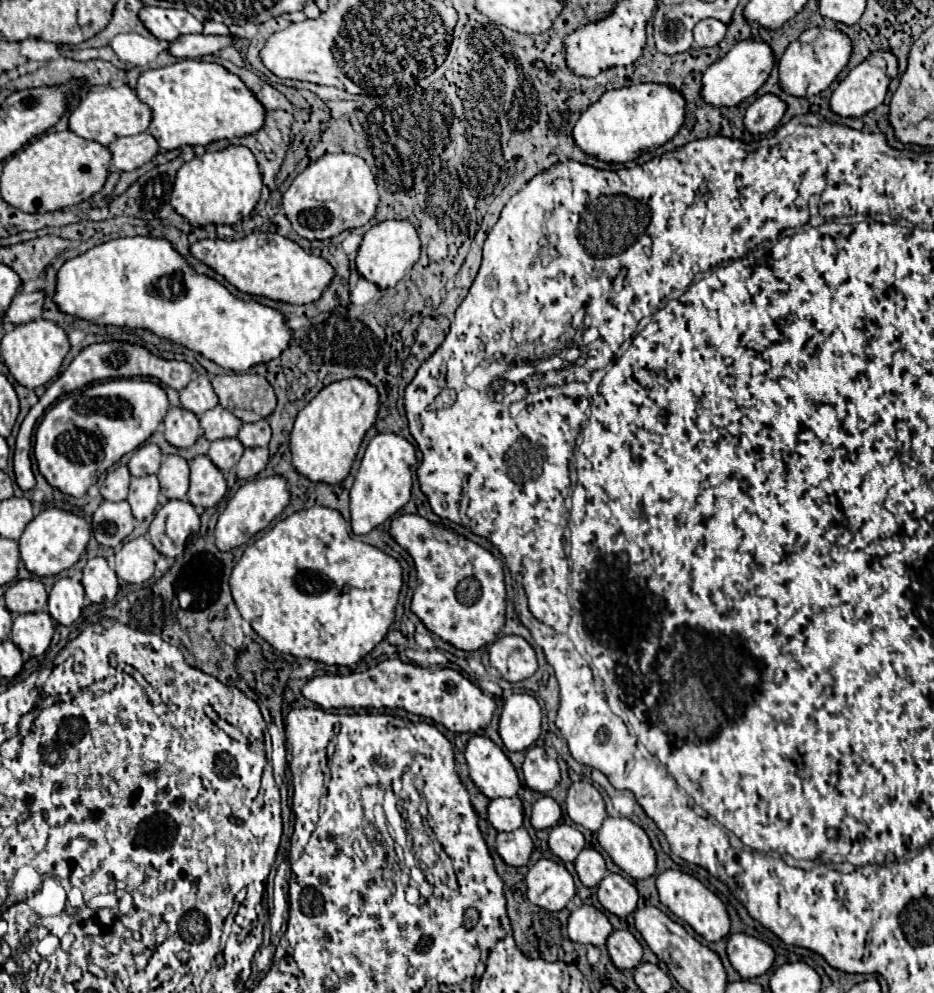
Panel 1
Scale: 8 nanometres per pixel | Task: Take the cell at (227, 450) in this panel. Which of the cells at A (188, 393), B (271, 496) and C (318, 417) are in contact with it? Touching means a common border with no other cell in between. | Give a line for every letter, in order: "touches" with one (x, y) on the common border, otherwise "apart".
A: apart
B: apart
C: apart

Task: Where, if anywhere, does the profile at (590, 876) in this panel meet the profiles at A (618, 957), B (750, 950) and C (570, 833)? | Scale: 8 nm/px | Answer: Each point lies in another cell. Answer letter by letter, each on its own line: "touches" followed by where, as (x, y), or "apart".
A: apart
B: apart
C: touches (579, 854)

